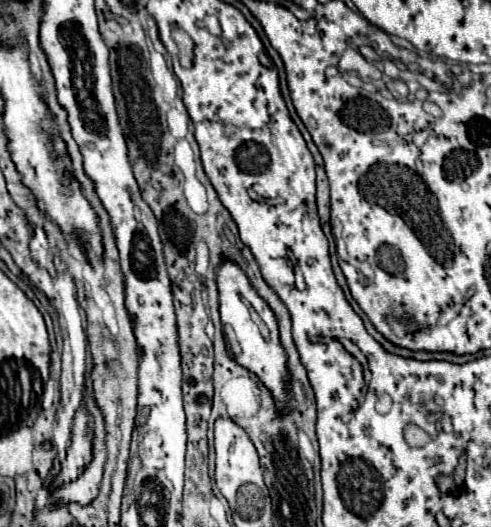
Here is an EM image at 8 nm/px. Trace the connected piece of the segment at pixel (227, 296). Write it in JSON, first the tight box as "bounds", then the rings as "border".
{"bounds":[217,260,289,410],"border":[[[225,260],[219,266],[217,286],[219,286],[219,302],[221,302],[221,322],[225,326],[229,354],[241,366],[249,368],[253,374],[259,376],[259,380],[271,390],[275,404],[281,410],[289,408],[289,402],[287,402],[287,380],[289,380],[287,356],[285,356],[285,350],[279,342],[279,328],[277,328],[277,318],[275,318],[273,310],[267,306],[267,302],[263,298],[257,296],[249,278],[245,276],[245,272],[231,260]]]}

